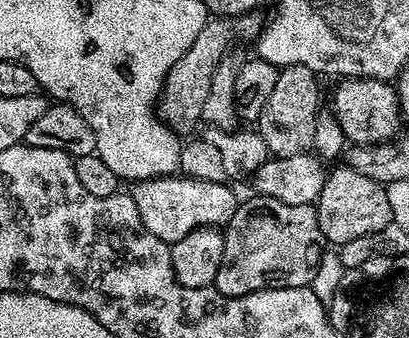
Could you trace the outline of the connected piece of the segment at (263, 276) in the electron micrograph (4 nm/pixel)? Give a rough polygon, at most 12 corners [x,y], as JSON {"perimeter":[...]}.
{"perimeter":[[253,194],[223,228],[227,299],[307,287],[315,206]]}

